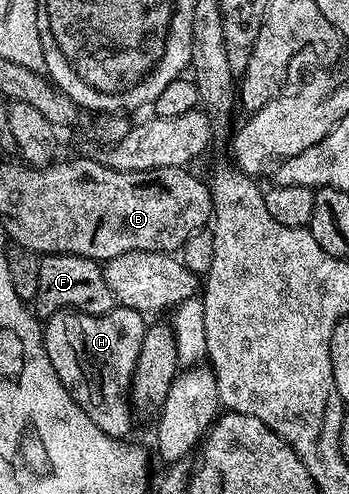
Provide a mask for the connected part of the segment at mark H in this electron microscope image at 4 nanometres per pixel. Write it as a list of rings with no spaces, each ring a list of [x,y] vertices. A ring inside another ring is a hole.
[[[118,305],[104,315],[85,315],[68,309],[48,315],[45,319],[43,344],[49,353],[49,361],[53,361],[53,369],[57,369],[57,377],[61,377],[61,385],[65,385],[73,401],[77,401],[77,405],[85,409],[89,421],[93,421],[93,425],[97,425],[114,439],[130,436],[131,415],[133,416],[131,378],[135,372],[137,357],[141,353],[144,330],[145,316],[142,311]]]

